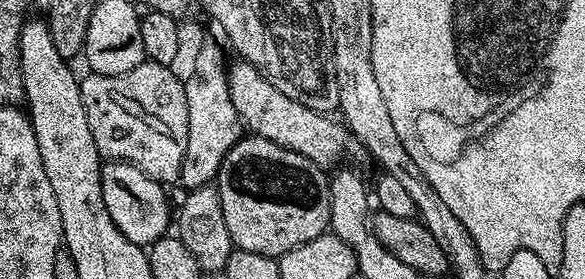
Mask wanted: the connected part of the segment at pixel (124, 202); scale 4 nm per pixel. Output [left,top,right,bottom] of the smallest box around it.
[100,161,171,249]

